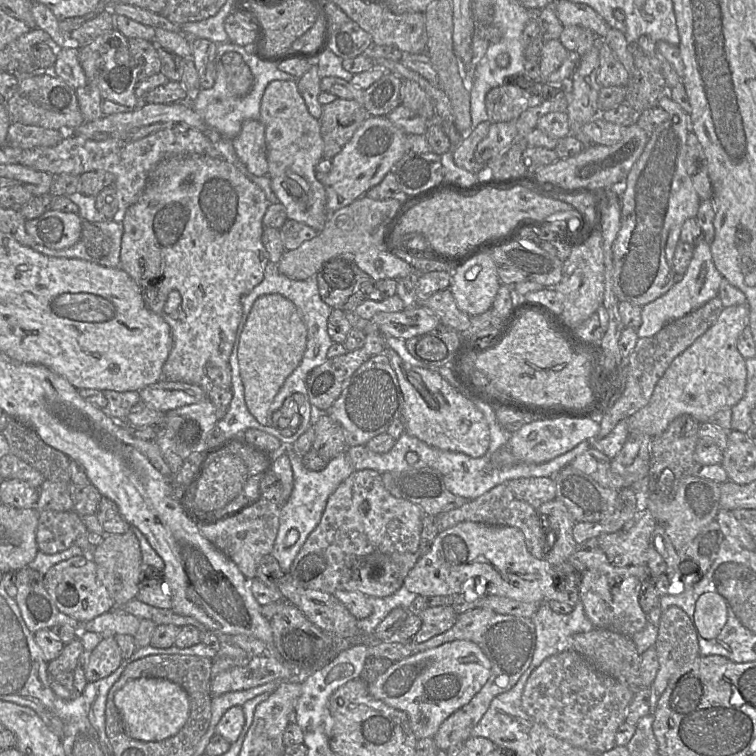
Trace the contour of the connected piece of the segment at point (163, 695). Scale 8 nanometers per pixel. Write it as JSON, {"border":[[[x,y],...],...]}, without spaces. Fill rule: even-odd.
{"border":[[[164,678],[129,680],[114,696],[114,703],[121,717],[125,733],[145,742],[161,741],[177,734],[186,723],[189,697],[178,684]]]}

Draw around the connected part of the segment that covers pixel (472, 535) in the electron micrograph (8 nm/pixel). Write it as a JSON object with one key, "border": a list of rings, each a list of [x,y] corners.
{"border":[[[461,522],[438,532],[430,549],[421,555],[404,579],[404,586],[422,596],[455,596],[464,592],[469,583],[483,581],[486,595],[507,597],[516,601],[542,603],[544,590],[551,584],[552,567],[546,560],[535,558],[527,549],[523,533],[509,526],[492,526],[476,522]]]}

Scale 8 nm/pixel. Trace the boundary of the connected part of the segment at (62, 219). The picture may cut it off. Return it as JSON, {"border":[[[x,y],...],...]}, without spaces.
{"border":[[[57,210],[25,220],[26,232],[39,245],[54,250],[66,249],[81,240],[83,219],[75,213]]]}

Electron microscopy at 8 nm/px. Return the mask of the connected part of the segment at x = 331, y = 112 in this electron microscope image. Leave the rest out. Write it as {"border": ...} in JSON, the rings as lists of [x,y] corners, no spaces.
{"border":[[[336,98],[333,102],[323,105],[322,115],[319,119],[320,132],[324,142],[323,157],[331,160],[336,156],[368,116],[370,115],[364,106],[355,100]]]}

